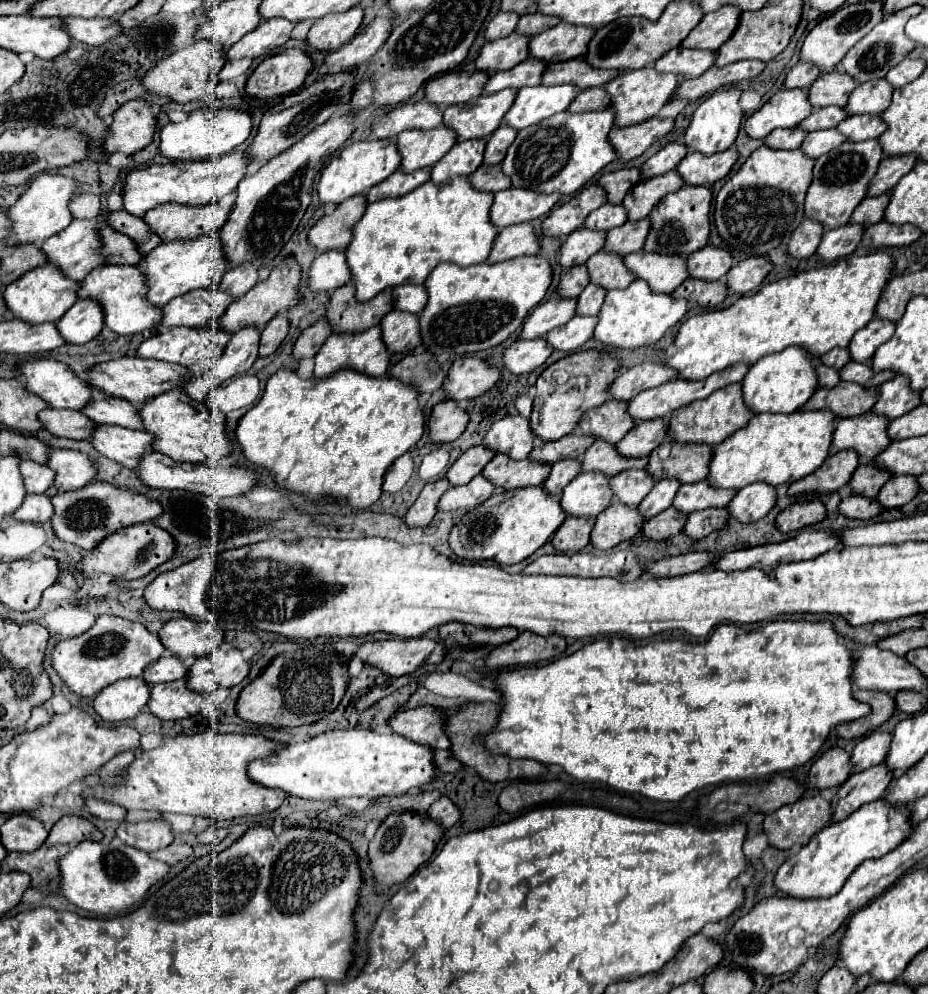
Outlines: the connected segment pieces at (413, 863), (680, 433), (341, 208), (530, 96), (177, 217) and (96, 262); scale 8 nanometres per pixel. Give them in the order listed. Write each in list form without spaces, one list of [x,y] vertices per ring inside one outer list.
[[[401,811],[395,815],[389,815],[377,829],[375,837],[369,843],[367,861],[375,875],[375,891],[383,893],[395,883],[407,881],[413,871],[427,863],[431,859],[431,853],[435,845],[439,843],[443,835],[443,829],[437,821],[431,821],[425,813],[413,813],[413,811]]]
[[[733,383],[733,385],[727,385],[719,391],[715,391],[707,399],[701,399],[691,405],[685,405],[681,409],[675,409],[671,413],[671,419],[667,419],[667,425],[669,425],[667,433],[669,433],[671,441],[675,441],[675,443],[695,443],[695,445],[715,447],[723,439],[727,439],[731,433],[745,427],[751,417],[753,417],[753,413],[743,405],[741,383]]]
[[[355,195],[355,199],[347,199],[347,203],[339,203],[331,215],[321,217],[309,229],[309,243],[319,251],[343,251],[351,241],[351,227],[363,217],[365,211],[365,195]]]
[[[573,85],[523,87],[517,91],[517,97],[505,113],[503,123],[513,127],[515,131],[521,131],[555,113],[565,111],[577,93],[579,89]]]
[[[231,191],[227,195],[223,195],[221,199],[207,203],[207,205],[199,205],[199,207],[187,207],[187,205],[175,205],[175,203],[167,203],[167,205],[159,205],[151,211],[147,211],[147,215],[143,217],[143,221],[149,223],[151,231],[155,235],[159,235],[161,241],[187,241],[187,239],[197,239],[197,235],[209,235],[215,233],[223,227],[223,223],[227,221],[227,215],[233,207],[236,199],[236,191]]]
[[[105,215],[97,221],[73,219],[69,227],[59,231],[43,243],[43,253],[47,255],[47,263],[57,265],[63,275],[69,275],[73,281],[83,281],[85,275],[103,265],[103,257],[99,253],[99,235],[97,229],[105,223]]]

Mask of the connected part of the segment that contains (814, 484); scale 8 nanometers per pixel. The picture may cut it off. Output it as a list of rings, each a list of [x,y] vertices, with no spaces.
[[[839,451],[823,461],[823,467],[819,471],[813,471],[805,479],[799,479],[799,483],[791,483],[787,489],[789,497],[795,497],[799,493],[833,493],[847,485],[851,479],[851,473],[857,469],[859,457],[855,451]]]

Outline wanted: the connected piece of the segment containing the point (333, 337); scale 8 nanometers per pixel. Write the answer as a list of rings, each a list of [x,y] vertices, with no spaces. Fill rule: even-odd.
[[[371,327],[363,333],[357,335],[339,335],[339,333],[331,333],[327,337],[327,341],[323,343],[323,347],[319,349],[319,353],[315,355],[315,369],[313,369],[313,377],[315,379],[327,379],[329,375],[341,371],[341,369],[353,369],[359,371],[363,375],[369,377],[383,377],[387,373],[389,367],[389,351],[385,349],[383,341],[381,341],[381,329]]]

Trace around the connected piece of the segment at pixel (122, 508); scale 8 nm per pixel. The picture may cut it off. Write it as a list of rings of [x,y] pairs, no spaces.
[[[89,483],[87,487],[81,487],[77,491],[57,493],[51,497],[51,505],[55,509],[53,519],[51,519],[53,533],[61,541],[79,545],[83,551],[89,551],[103,537],[115,533],[121,527],[151,521],[161,513],[161,505],[157,501],[151,501],[145,495],[135,495],[131,491],[123,491],[109,483]]]

